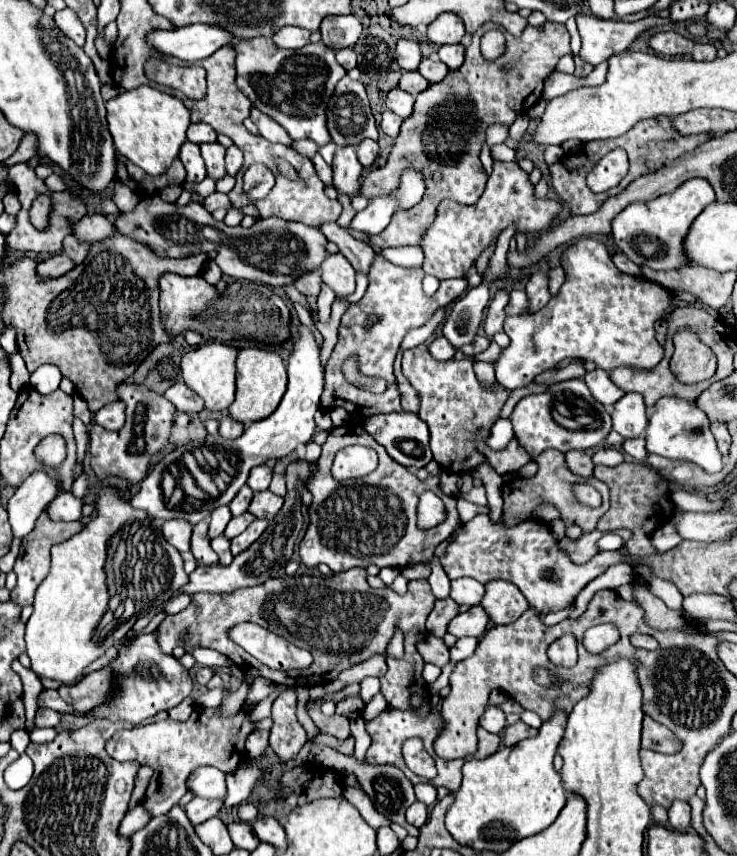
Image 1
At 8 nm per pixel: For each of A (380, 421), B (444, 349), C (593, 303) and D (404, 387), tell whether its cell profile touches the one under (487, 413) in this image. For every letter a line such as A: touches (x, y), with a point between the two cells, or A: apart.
A: touches (429, 433)
B: touches (436, 358)
C: touches (502, 385)
D: touches (409, 382)

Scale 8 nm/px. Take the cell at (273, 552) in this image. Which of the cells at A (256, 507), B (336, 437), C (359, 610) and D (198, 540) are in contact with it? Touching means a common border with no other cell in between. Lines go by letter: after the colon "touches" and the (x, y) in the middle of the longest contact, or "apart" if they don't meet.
A: touches (278, 510)
B: touches (311, 473)
C: touches (235, 589)
D: touches (208, 565)

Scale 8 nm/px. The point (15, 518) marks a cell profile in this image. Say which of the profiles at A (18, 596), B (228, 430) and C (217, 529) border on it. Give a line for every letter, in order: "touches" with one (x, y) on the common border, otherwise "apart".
A: touches (34, 524)
B: apart
C: apart

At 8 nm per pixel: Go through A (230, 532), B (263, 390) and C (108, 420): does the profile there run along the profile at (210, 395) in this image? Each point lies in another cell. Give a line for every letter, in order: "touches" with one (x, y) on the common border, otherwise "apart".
A: apart
B: touches (235, 382)
C: apart

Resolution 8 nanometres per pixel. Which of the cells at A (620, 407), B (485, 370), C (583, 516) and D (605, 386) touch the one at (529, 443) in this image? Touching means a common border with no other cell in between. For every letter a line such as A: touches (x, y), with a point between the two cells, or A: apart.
A: touches (610, 417)
B: apart
C: touches (549, 448)
D: touches (586, 386)

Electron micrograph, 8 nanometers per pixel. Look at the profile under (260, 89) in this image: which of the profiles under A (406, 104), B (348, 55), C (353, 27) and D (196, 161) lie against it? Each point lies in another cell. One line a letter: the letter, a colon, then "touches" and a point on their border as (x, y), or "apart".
A: apart
B: touches (338, 62)
C: touches (328, 45)
D: apart

